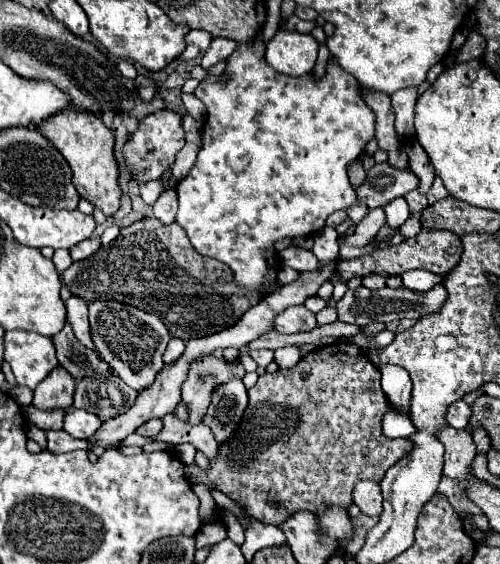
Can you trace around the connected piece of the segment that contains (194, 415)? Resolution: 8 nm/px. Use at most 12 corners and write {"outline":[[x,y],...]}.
{"outline":[[213,355],[193,363],[181,387],[189,423],[201,421],[217,385],[245,371]]}

